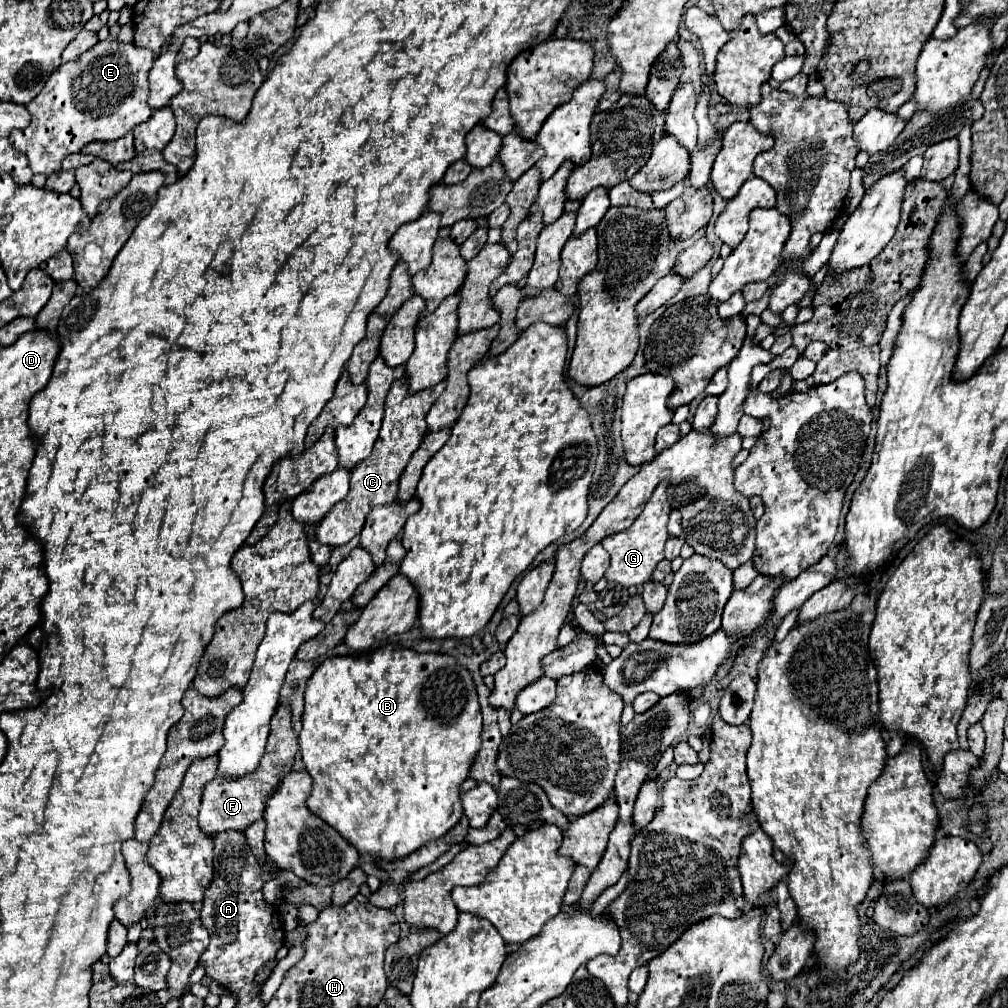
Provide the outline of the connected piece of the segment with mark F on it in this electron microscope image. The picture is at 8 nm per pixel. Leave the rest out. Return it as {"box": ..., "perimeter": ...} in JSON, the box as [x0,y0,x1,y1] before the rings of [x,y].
{"box":[198,704,298,836],"perimeter":[[[280,704],[276,709],[276,714],[274,714],[272,732],[270,732],[270,738],[266,744],[266,752],[264,752],[262,760],[258,762],[256,770],[244,778],[216,776],[214,780],[210,780],[206,784],[204,794],[202,794],[200,816],[198,816],[202,830],[210,836],[224,832],[224,830],[230,830],[230,828],[244,832],[246,826],[250,826],[252,822],[262,818],[264,808],[266,808],[266,800],[274,794],[274,790],[282,782],[284,770],[292,770],[296,752],[298,752],[298,740],[296,740],[294,728],[292,728],[292,710],[290,710],[290,704]]]}

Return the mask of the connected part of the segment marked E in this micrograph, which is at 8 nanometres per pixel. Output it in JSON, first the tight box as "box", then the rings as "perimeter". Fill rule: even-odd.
{"box":[10,40,154,174],"perimeter":[[[114,40],[98,42],[72,62],[64,62],[46,82],[42,92],[26,104],[32,122],[26,130],[14,130],[10,142],[28,156],[34,174],[54,174],[62,170],[62,160],[80,152],[86,142],[118,140],[136,124],[152,116],[148,106],[148,72],[154,54],[146,48]]]}

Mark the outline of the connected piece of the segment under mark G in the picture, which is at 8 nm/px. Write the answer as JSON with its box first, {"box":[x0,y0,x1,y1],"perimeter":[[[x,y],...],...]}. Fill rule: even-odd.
{"box":[602,482,672,588],"perimeter":[[[660,482],[652,494],[652,498],[648,500],[648,504],[644,506],[642,514],[634,520],[634,524],[618,534],[606,536],[602,540],[602,546],[608,550],[610,554],[610,568],[606,572],[608,582],[616,582],[624,588],[630,586],[642,586],[646,582],[650,582],[650,576],[656,568],[656,564],[660,560],[664,560],[664,542],[668,540],[668,530],[666,530],[666,522],[668,516],[672,512],[672,506],[668,502],[666,490],[668,490],[670,482]]]}

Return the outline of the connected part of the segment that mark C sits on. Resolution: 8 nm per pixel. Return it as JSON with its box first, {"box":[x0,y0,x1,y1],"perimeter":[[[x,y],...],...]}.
{"box":[318,376,444,546],"perimeter":[[[402,376],[400,380],[394,382],[386,396],[386,406],[384,406],[384,420],[380,428],[378,442],[374,444],[372,454],[358,462],[352,468],[352,478],[350,478],[350,492],[346,498],[342,498],[338,504],[332,506],[332,510],[322,518],[318,526],[318,542],[328,544],[328,546],[342,546],[348,544],[356,534],[360,534],[366,514],[382,504],[390,504],[396,500],[398,494],[398,480],[410,460],[410,456],[418,450],[422,436],[428,432],[426,428],[426,414],[436,402],[436,398],[444,390],[444,382],[440,382],[434,388],[426,388],[420,392],[410,394],[408,392],[408,378]]]}

